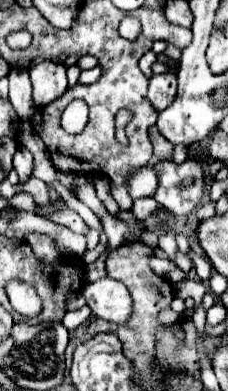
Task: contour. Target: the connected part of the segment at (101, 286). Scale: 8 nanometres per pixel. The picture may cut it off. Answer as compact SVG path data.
M110 277L84 283L80 291L92 313L110 323L126 323L132 315L132 297L124 283Z

